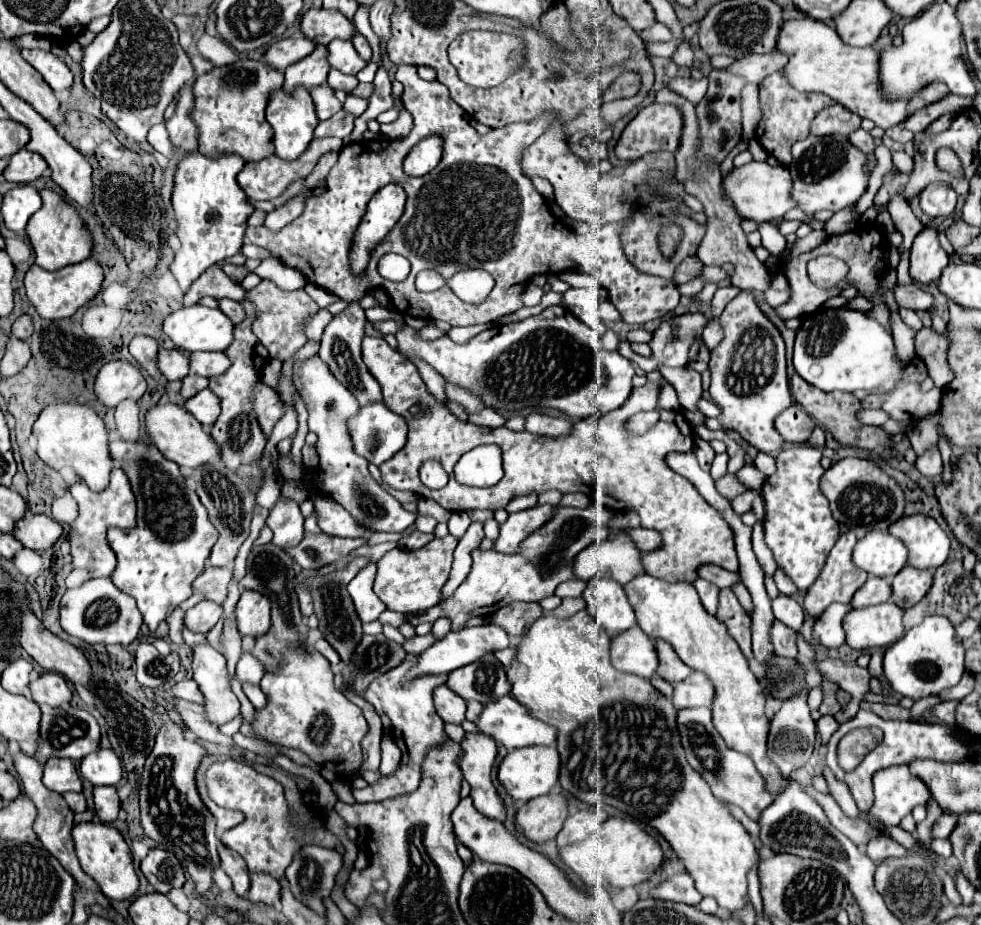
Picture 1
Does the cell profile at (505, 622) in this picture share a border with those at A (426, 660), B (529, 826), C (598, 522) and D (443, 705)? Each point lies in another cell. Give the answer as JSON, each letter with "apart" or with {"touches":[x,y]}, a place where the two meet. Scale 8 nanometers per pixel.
{"A":{"touches":[500,627]},"B":"apart","C":{"touches":[519,601]},"D":"apart"}

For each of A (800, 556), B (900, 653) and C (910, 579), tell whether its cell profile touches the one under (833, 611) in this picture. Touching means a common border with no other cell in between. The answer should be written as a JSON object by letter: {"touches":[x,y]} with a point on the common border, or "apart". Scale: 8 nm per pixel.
{"A":"apart","B":"apart","C":"apart"}

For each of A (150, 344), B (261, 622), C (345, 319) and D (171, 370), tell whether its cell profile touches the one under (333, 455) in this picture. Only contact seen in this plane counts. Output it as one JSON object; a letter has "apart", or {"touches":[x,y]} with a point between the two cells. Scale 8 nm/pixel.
{"A":"apart","B":"apart","C":{"touches":[339,380]},"D":"apart"}

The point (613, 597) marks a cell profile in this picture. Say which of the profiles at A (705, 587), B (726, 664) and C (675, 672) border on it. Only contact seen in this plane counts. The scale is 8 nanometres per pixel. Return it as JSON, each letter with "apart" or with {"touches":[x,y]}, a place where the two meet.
{"A":"apart","B":{"touches":[630,604]},"C":"apart"}

